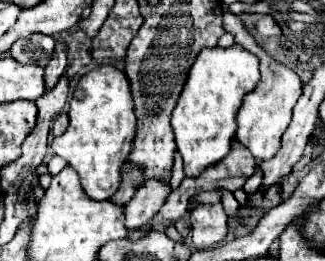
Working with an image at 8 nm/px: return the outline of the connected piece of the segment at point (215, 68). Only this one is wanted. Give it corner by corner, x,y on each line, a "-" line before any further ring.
233,44
231,48
217,46
201,50
171,116
177,152
183,158
187,178
201,176
203,170
221,162
229,154
235,136
235,114
243,96
249,94
257,82
259,58
245,48
239,48
239,44

